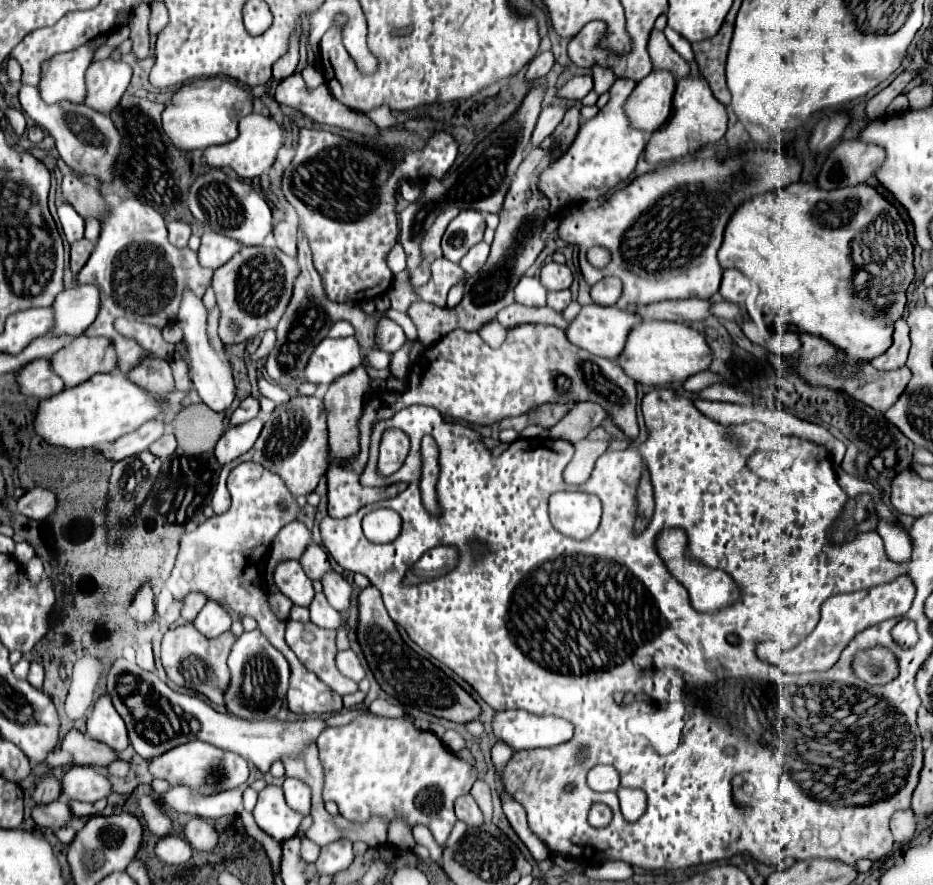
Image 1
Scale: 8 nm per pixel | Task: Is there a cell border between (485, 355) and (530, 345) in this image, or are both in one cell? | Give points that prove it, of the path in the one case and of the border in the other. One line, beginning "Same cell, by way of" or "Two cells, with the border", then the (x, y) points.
Same cell, by way of (512, 368), (528, 358)

